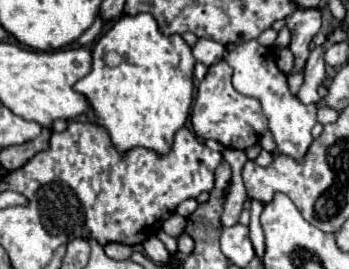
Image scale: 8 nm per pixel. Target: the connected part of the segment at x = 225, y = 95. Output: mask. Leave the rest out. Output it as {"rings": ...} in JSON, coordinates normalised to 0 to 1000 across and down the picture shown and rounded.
{"rings":[[[645,219],[599,249],[587,294],[570,309],[570,331],[564,331],[564,368],[547,413],[547,465],[559,502],[570,502],[576,517],[616,517],[650,554],[702,561],[708,546],[731,539],[742,509],[765,487],[765,442],[736,368],[691,353],[662,316],[662,279],[668,279],[668,257],[650,242]]]}

